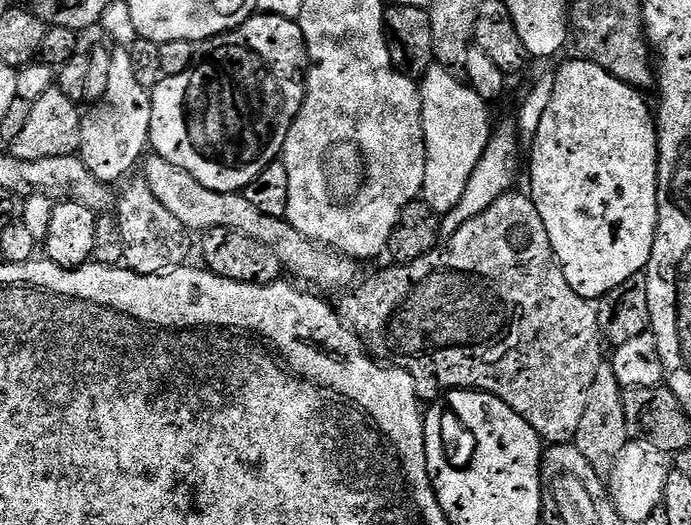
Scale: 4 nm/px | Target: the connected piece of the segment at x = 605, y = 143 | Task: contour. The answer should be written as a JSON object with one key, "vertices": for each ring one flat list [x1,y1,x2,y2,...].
{"vertices":[[575,59,555,69,554,94,551,95,550,106,538,125,537,136,528,152,528,184,532,187,532,201,542,226,546,226,552,255,564,281,582,299,596,302,610,290,622,286,622,282,641,275,648,268,648,260,652,256,651,243,608,244,608,235,616,236,621,232,628,236,632,232,632,224,636,224,640,232,647,228,649,231,653,223,650,193,655,189,658,179,658,128,653,117,651,120,644,112,631,112,600,85,611,85,611,74,586,59]]}

